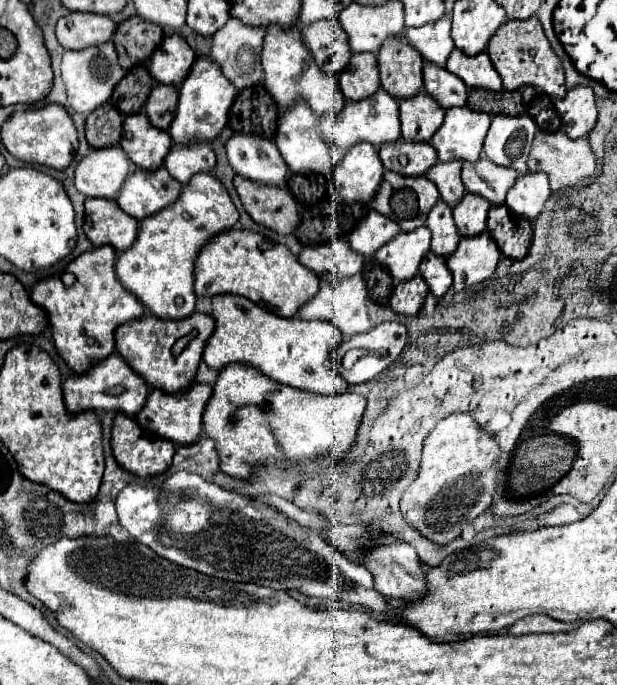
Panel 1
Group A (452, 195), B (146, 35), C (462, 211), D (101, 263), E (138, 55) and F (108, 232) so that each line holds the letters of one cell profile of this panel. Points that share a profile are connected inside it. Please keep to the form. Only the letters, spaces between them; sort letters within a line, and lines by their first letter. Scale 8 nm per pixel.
A
B E
C
D
F

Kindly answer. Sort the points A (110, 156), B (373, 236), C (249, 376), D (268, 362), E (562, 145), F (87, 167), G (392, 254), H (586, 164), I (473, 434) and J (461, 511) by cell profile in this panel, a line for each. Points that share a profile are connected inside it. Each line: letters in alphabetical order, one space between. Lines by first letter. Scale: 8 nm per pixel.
A F
B
C
D
E H
G
I J

